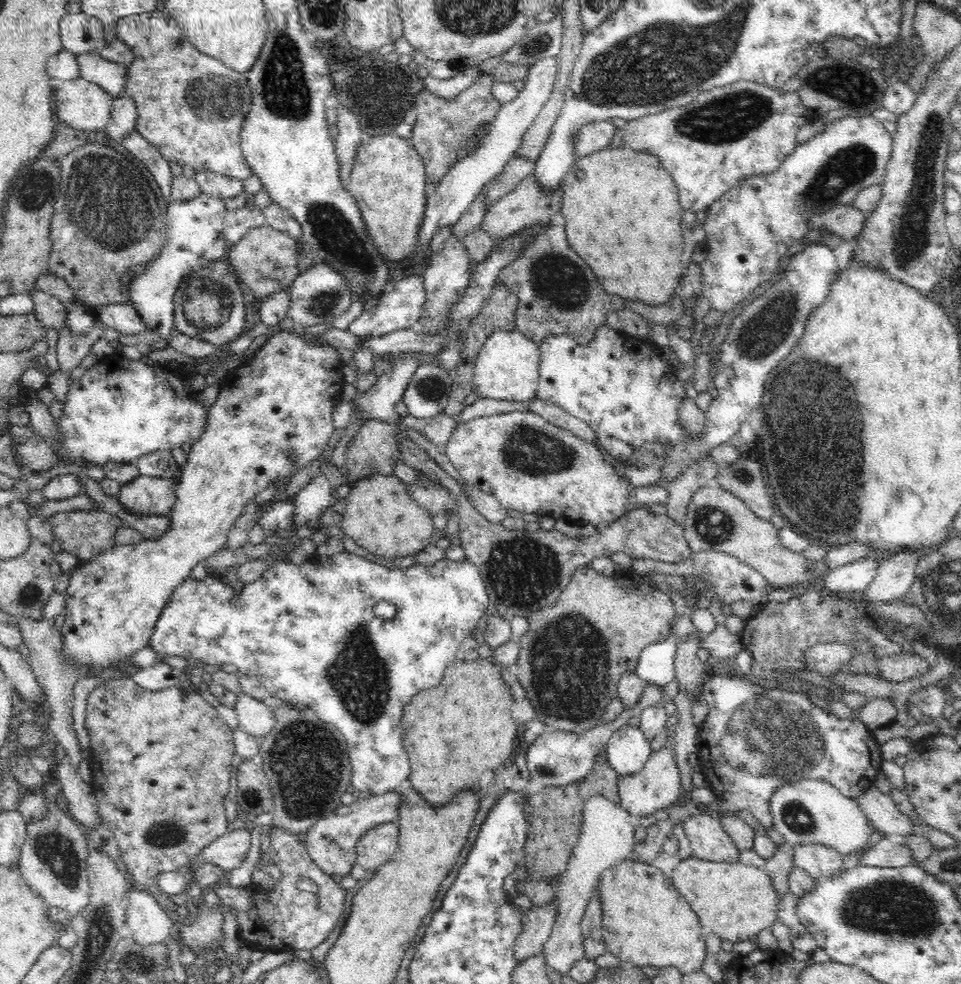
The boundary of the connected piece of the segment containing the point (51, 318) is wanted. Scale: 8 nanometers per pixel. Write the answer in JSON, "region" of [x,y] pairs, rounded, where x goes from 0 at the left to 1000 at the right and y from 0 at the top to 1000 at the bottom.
{"region":[[[37,293],[29,296],[29,300],[35,304],[34,318],[45,333],[56,333],[56,335],[62,336],[69,327],[72,312],[61,303]]]}

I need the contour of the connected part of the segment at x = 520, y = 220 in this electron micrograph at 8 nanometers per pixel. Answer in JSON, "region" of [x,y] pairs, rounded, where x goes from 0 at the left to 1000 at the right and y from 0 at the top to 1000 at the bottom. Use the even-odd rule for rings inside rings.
{"region":[[[553,178],[535,190],[535,193],[525,197],[518,205],[509,209],[504,224],[499,226],[499,231],[506,233],[515,244],[527,243],[529,238],[543,234],[547,230],[566,228],[567,231],[570,231],[575,220],[584,215],[585,204],[585,191],[581,190],[578,194],[568,194],[568,192],[564,192],[560,183]]]}

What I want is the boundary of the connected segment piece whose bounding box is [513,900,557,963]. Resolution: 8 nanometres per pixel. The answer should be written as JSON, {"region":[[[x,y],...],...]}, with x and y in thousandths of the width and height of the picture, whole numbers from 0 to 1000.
{"region":[[[580,916],[559,922],[554,921],[544,934],[542,948],[534,961],[538,978],[552,972],[565,970],[565,961],[570,957],[580,932]]]}

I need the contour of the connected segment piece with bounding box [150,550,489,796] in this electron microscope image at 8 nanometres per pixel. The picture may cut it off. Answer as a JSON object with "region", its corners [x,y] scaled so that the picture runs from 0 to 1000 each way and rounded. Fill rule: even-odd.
{"region":[[[358,560],[340,567],[318,569],[313,574],[308,574],[298,569],[290,569],[283,573],[268,589],[256,592],[250,605],[245,605],[243,600],[234,597],[228,589],[229,584],[217,582],[210,589],[196,587],[188,591],[177,608],[177,612],[171,618],[166,629],[162,632],[162,638],[158,644],[156,655],[162,664],[175,667],[185,667],[202,674],[210,673],[214,676],[231,676],[241,674],[248,678],[248,682],[254,686],[272,689],[278,699],[281,710],[305,715],[307,720],[323,722],[327,729],[335,735],[343,736],[356,744],[362,756],[364,769],[364,782],[366,782],[365,797],[367,801],[375,803],[377,808],[396,808],[413,803],[416,799],[425,796],[427,789],[427,774],[418,752],[418,736],[414,734],[418,730],[420,717],[429,711],[431,705],[437,701],[456,697],[460,693],[466,677],[475,671],[475,663],[479,653],[485,646],[491,646],[492,640],[502,637],[502,625],[509,615],[507,593],[499,583],[498,577],[487,568],[471,570],[466,567],[456,569],[452,574],[431,574],[425,577],[414,577],[402,573],[400,570],[379,568],[362,560]],[[402,611],[412,616],[412,626],[408,630],[400,630],[389,624],[389,616],[393,612]]]}

